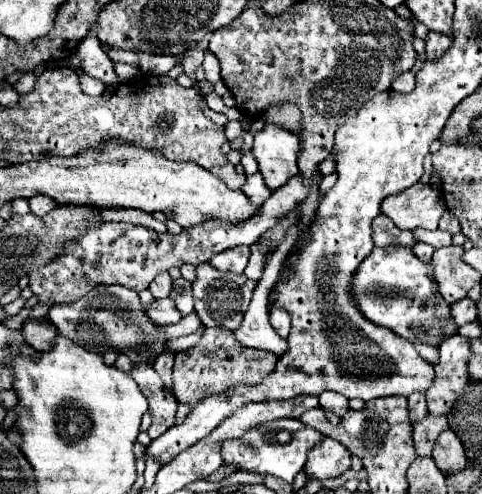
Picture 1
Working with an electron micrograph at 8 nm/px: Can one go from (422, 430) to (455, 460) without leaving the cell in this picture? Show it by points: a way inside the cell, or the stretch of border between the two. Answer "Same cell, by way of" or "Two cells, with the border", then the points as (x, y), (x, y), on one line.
Two cells, with the border (432, 457), (434, 445), (437, 441), (437, 438), (445, 430), (450, 429)

